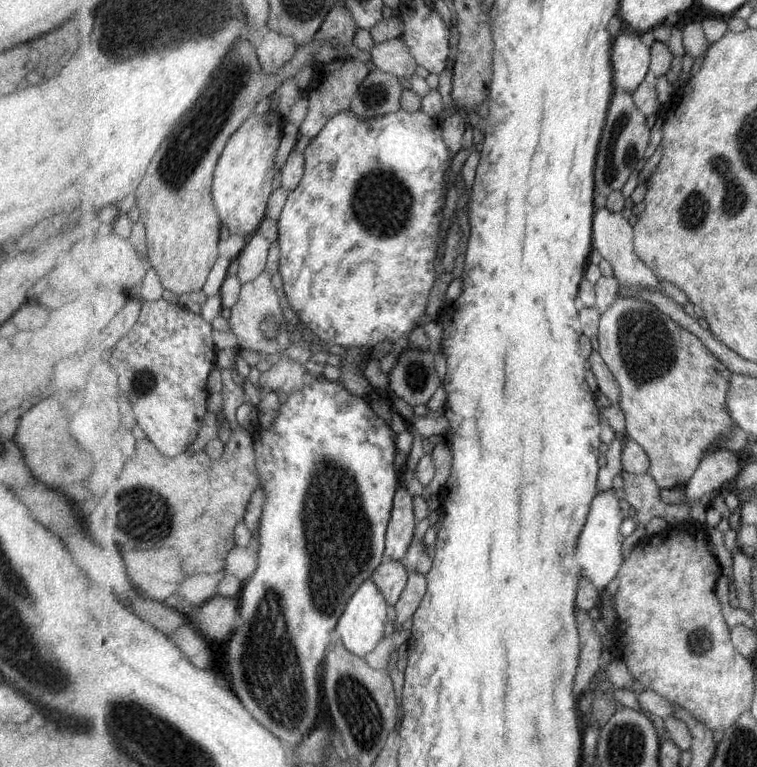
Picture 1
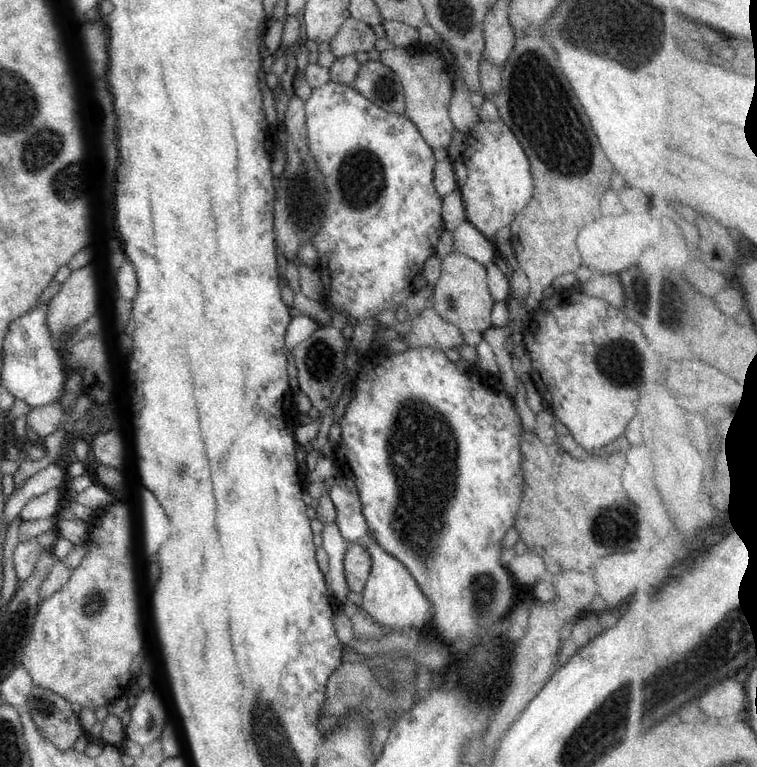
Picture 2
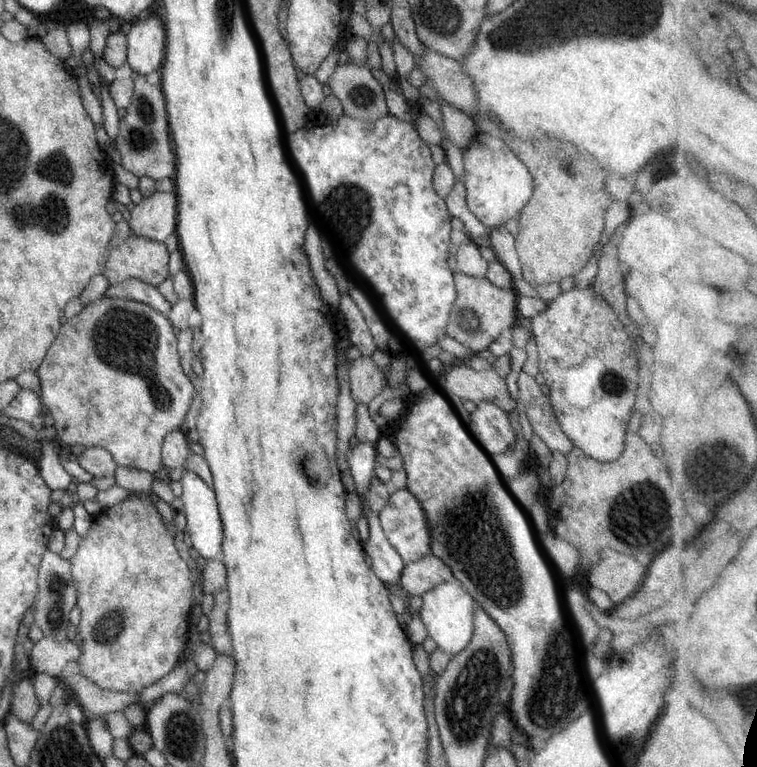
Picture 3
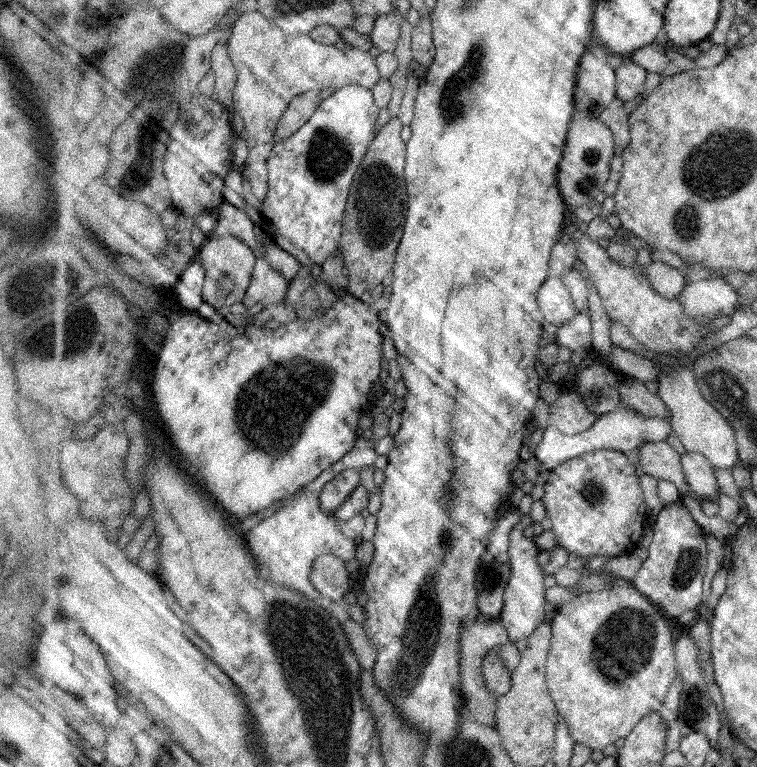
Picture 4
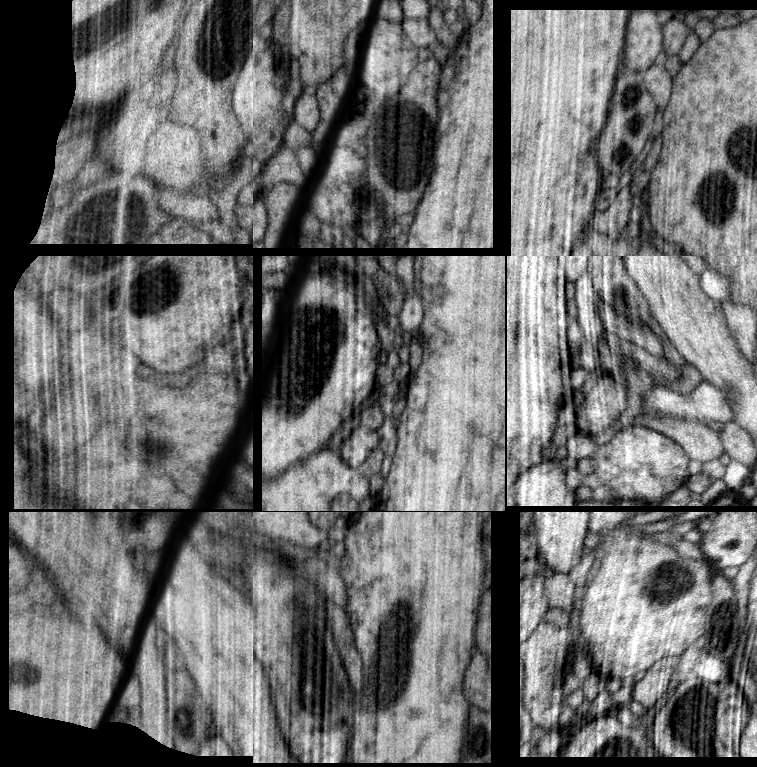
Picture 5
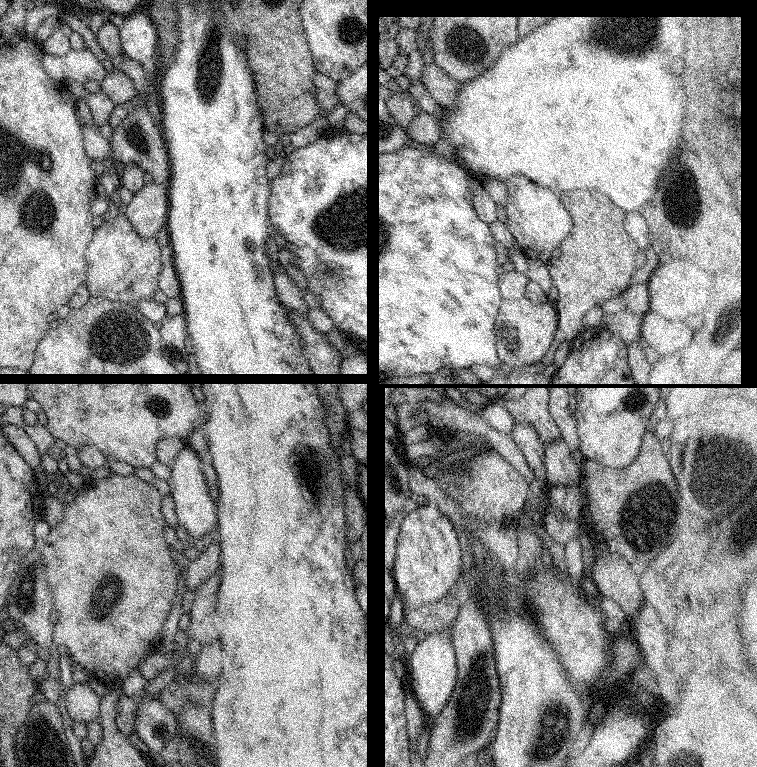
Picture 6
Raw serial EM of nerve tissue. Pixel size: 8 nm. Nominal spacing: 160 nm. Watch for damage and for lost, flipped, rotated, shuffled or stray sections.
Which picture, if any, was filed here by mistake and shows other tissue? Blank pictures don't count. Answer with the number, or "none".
none

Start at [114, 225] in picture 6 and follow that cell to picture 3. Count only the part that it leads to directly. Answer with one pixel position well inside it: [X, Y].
[126, 257]

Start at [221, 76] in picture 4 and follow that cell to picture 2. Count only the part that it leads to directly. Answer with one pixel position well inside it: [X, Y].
[497, 37]

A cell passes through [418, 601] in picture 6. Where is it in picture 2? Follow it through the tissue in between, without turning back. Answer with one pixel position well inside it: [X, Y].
[348, 519]

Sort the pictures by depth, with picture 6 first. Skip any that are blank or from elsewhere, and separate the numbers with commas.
6, 3, 1, 2, 5, 4

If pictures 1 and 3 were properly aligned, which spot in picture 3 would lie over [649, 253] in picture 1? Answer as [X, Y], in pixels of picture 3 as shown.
[116, 254]

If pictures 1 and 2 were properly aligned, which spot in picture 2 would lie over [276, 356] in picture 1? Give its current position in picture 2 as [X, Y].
[443, 337]

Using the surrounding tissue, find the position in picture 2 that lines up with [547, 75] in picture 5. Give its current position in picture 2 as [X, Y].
[208, 100]

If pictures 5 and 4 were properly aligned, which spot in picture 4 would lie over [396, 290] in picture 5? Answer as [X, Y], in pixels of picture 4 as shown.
[371, 347]

